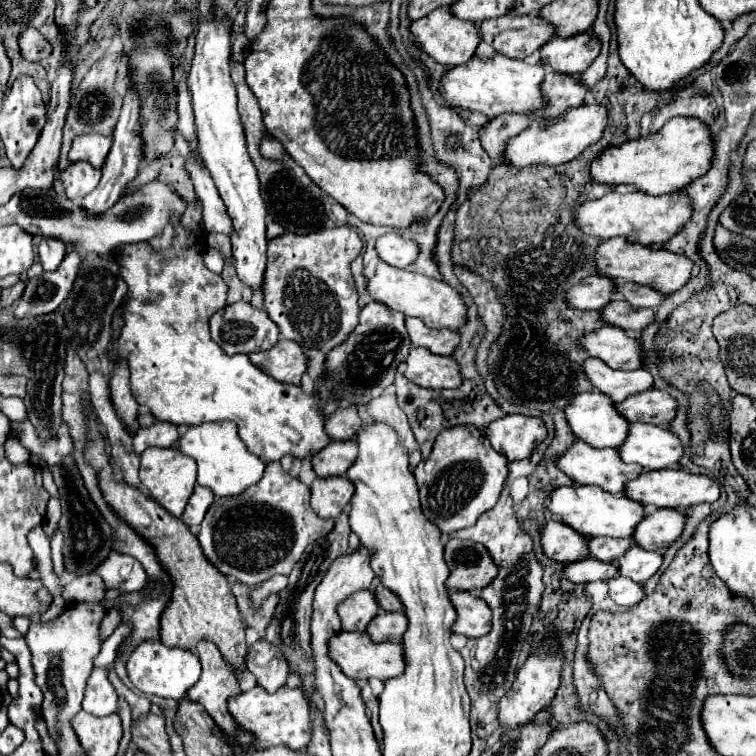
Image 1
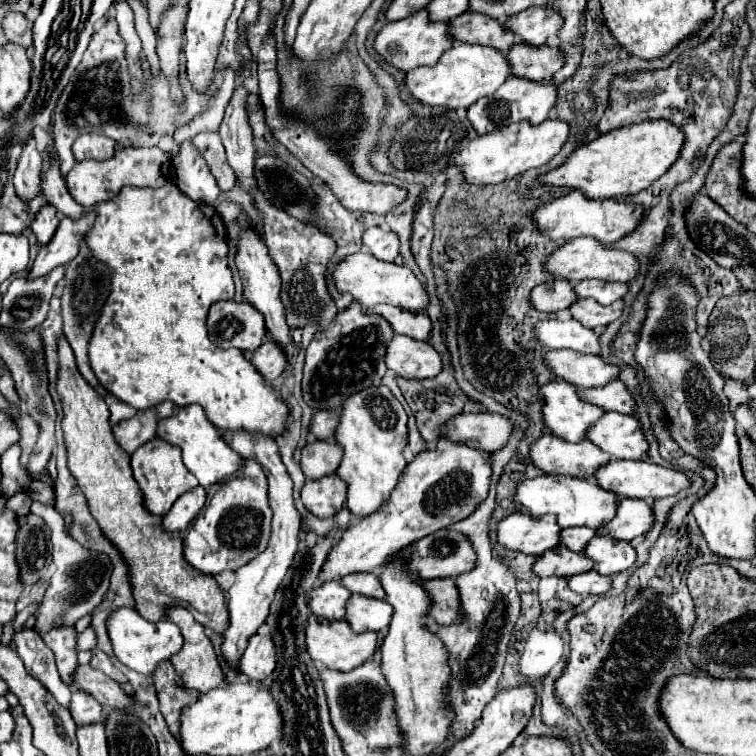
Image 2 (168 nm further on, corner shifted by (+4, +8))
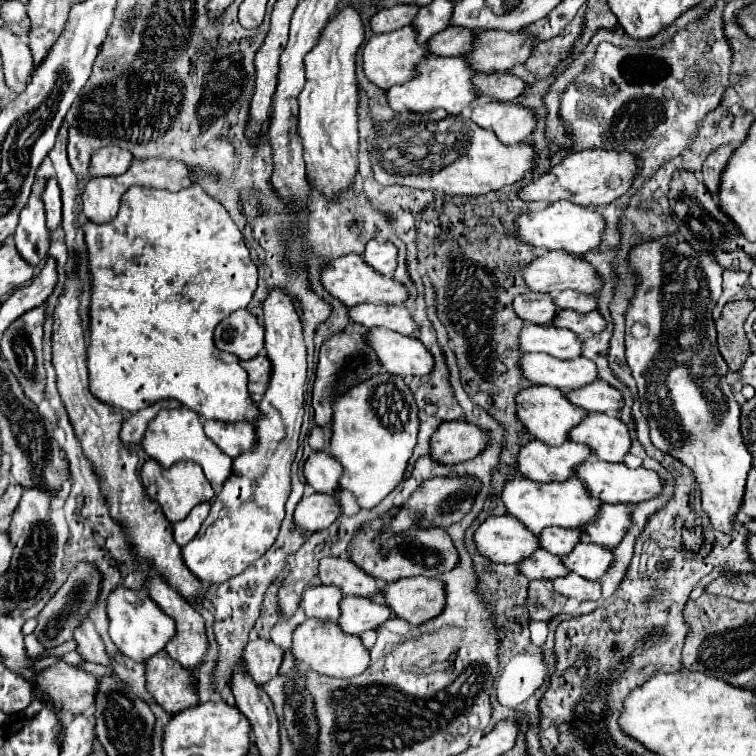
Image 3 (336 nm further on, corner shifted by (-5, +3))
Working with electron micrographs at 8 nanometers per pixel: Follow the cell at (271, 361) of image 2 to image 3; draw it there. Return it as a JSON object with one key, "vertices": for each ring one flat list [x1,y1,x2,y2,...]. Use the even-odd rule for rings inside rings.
{"vertices":[[255,356,251,360,241,360,239,364,247,370,249,392,263,394,267,390,269,376,271,376,271,362,267,360,267,356]]}

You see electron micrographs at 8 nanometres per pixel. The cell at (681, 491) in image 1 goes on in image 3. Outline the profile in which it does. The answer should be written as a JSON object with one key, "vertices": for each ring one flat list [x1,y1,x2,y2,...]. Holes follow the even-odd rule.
{"vertices":[[595,458,587,460,585,464,577,464,577,478,585,484,587,492,593,498,599,498,601,502,611,502,611,504,645,502,645,500,657,496,663,488,663,480,653,470,627,468,625,464,609,464,609,462,601,462]]}

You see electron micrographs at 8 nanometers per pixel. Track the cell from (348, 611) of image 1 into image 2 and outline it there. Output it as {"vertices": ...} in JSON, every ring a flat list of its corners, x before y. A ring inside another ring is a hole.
{"vertices":[[324,583,322,587,308,593,312,613,328,619,342,621,346,617,346,603,350,599,350,591,342,587,342,583]]}

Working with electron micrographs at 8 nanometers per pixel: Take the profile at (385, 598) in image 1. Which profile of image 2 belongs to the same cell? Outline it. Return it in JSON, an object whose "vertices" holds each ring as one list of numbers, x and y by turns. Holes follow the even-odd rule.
{"vertices":[[368,573,368,575,348,575,346,579,340,581,344,587,348,587,352,593,360,593,366,597,374,597,374,599,384,599,386,593,380,585,378,575]]}

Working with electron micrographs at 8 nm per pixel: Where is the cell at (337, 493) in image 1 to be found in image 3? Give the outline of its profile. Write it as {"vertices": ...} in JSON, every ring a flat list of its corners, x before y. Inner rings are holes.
{"vertices":[[311,494,301,498,295,508,293,520,301,530,317,532,329,528,341,514,341,506,335,496,331,494]]}

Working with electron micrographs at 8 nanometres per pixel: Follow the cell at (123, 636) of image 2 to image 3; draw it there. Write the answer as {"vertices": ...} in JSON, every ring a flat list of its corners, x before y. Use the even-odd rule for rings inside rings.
{"vertices":[[115,588,107,598,107,616,109,616,109,636,115,646,135,662,145,662,155,656,165,644,173,638,175,626,173,620,161,612,161,608,149,598,147,590,129,590,129,588]]}

